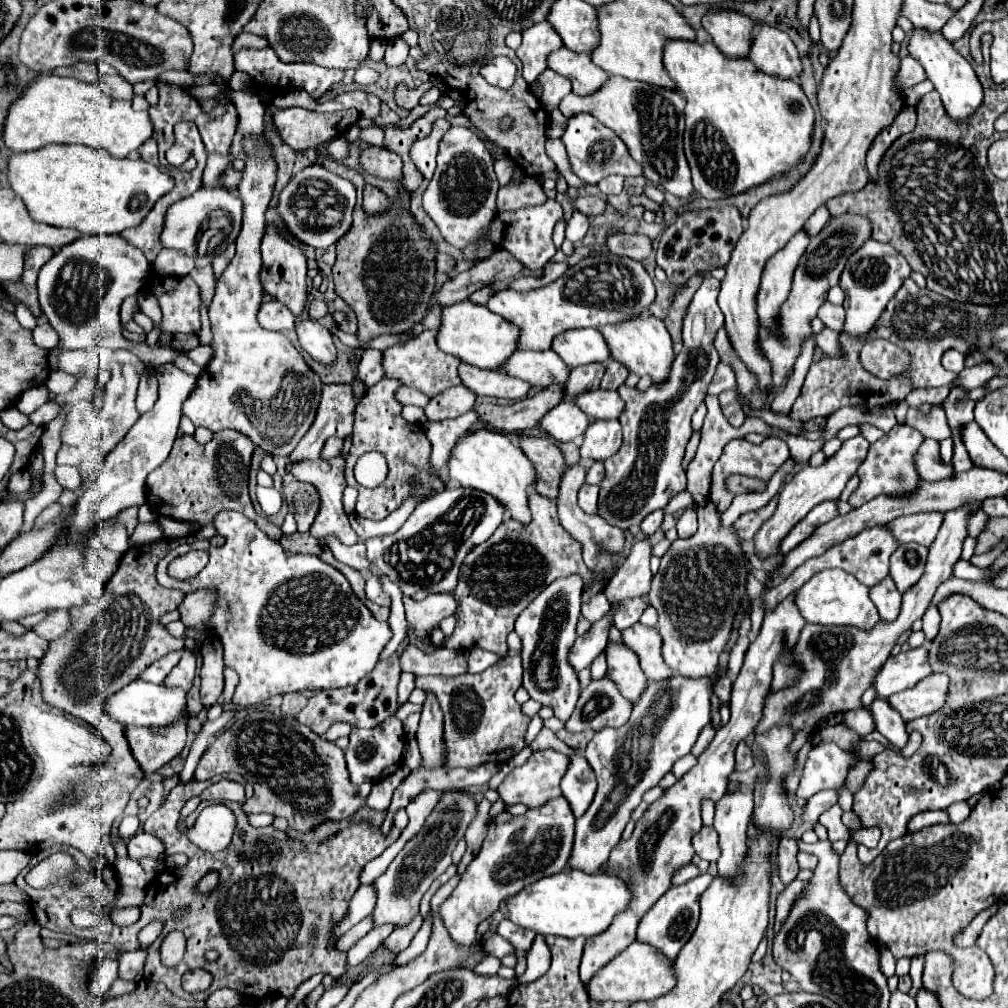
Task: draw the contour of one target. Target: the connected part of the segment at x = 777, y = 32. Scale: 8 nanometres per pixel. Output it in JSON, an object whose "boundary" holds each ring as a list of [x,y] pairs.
{"boundary":[[[760,24],[748,58],[766,74],[798,80],[802,64],[790,36],[772,24]]]}

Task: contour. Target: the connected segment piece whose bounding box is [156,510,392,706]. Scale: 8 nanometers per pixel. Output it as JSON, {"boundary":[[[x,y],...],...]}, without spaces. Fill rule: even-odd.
{"boundary":[[[234,510],[218,512],[212,524],[220,536],[226,536],[226,544],[222,548],[210,548],[204,544],[204,540],[182,544],[170,550],[158,562],[156,578],[162,586],[176,588],[184,594],[192,594],[202,588],[210,588],[216,592],[214,612],[206,626],[210,634],[214,634],[222,642],[226,666],[234,668],[240,676],[232,700],[236,706],[254,706],[258,702],[266,702],[276,694],[358,684],[368,672],[374,670],[378,654],[390,640],[392,632],[386,622],[378,622],[370,614],[370,610],[356,598],[356,594],[350,588],[350,582],[338,568],[320,560],[316,554],[302,554],[302,552],[292,554],[284,550],[280,542],[270,540],[242,512]],[[198,548],[210,552],[210,562],[206,564],[206,568],[188,580],[172,578],[168,574],[168,564],[176,556]]]}

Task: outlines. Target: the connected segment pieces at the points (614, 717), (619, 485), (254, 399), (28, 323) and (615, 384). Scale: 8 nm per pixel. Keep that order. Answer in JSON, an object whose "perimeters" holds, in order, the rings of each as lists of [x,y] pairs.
{"perimeters":[[[[608,678],[592,682],[578,698],[572,716],[566,722],[568,732],[586,728],[602,730],[606,726],[624,726],[630,718],[632,702],[624,698]]],[[[708,274],[708,278],[702,282],[702,286],[698,288],[698,292],[694,294],[694,298],[688,306],[688,312],[686,312],[684,322],[682,322],[684,348],[674,358],[672,372],[668,374],[668,380],[664,380],[664,384],[652,384],[646,392],[640,392],[640,390],[630,388],[626,384],[618,390],[620,398],[626,402],[624,412],[620,414],[620,424],[624,430],[624,442],[622,442],[620,450],[604,462],[606,464],[606,476],[600,484],[600,496],[598,496],[598,514],[602,518],[606,518],[606,514],[610,514],[608,522],[614,526],[620,526],[626,530],[632,524],[640,524],[646,514],[650,514],[658,508],[666,508],[670,498],[686,488],[686,474],[684,474],[680,462],[684,456],[684,448],[692,436],[690,418],[696,412],[698,404],[704,402],[708,384],[710,384],[714,370],[720,362],[718,352],[714,350],[712,342],[714,342],[718,328],[724,324],[724,314],[718,312],[716,298],[718,298],[718,280]]],[[[270,144],[266,146],[268,150],[262,156],[246,156],[244,178],[238,184],[238,196],[244,202],[244,220],[236,238],[236,256],[218,280],[208,306],[214,356],[198,376],[196,388],[184,402],[182,412],[194,426],[206,426],[212,432],[232,428],[246,434],[258,448],[272,456],[290,456],[316,418],[322,380],[284,334],[264,330],[256,320],[264,292],[260,284],[260,242],[276,184],[276,162]]],[[[16,302],[16,304],[14,304],[14,316],[16,316],[18,322],[20,322],[24,328],[28,328],[28,330],[32,330],[32,328],[36,326],[36,318],[32,316],[32,312],[30,312],[22,302]]],[[[612,360],[612,362],[608,362],[606,374],[604,374],[600,386],[602,386],[604,390],[618,390],[618,388],[626,382],[628,374],[630,374],[630,372],[624,368],[624,364],[616,364],[616,360]]]]}

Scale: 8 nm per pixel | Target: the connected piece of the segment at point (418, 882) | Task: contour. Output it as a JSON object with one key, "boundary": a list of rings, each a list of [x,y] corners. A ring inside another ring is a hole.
{"boundary":[[[444,790],[440,802],[430,812],[424,828],[400,850],[400,854],[392,860],[388,870],[374,880],[376,888],[376,906],[372,910],[374,928],[382,924],[394,924],[396,928],[408,926],[418,914],[418,904],[430,884],[452,864],[452,852],[458,840],[464,838],[466,828],[478,816],[478,806],[474,794],[466,790]]]}

